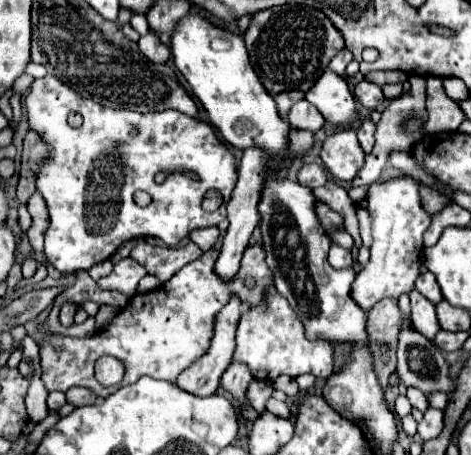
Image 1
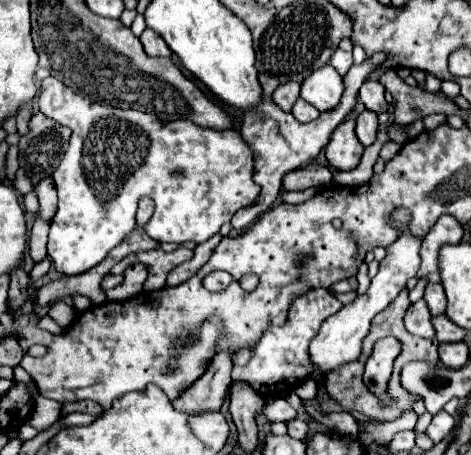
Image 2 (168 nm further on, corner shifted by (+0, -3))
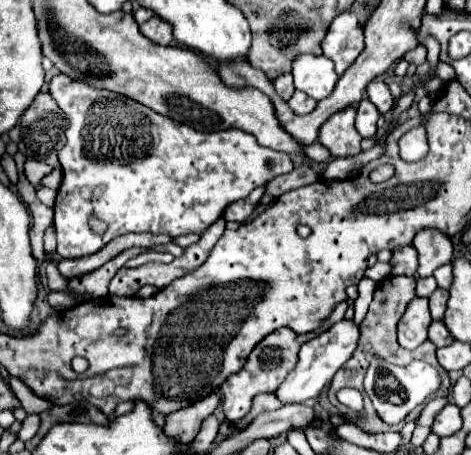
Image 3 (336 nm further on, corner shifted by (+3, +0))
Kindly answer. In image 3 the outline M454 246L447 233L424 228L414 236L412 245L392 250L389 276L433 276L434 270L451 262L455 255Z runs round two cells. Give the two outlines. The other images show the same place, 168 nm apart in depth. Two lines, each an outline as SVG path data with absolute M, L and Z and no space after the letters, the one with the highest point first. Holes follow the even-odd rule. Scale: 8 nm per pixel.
M424 228L414 236L412 246L418 254L417 275L433 276L434 270L447 265L455 255L454 241L447 233L435 228Z
M412 245L392 250L389 276L407 276L414 278L417 275L418 254Z

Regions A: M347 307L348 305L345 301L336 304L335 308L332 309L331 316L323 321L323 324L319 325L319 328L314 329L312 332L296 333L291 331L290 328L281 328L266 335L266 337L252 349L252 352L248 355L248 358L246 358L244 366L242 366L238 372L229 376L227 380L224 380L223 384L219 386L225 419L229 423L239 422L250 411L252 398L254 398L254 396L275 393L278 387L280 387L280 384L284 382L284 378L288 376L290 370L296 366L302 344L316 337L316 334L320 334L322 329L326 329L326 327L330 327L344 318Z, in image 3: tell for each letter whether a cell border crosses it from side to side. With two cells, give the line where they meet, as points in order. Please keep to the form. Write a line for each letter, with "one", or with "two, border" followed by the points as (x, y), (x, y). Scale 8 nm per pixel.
A: one

